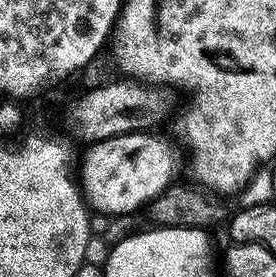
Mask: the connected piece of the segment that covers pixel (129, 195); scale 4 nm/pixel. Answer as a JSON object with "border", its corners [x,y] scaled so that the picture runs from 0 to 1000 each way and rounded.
{"border":[[[543,469],[467,477],[366,505],[308,538],[312,552],[290,563],[275,635],[312,733],[337,762],[373,765],[402,787],[457,780],[496,751],[525,755],[543,726],[634,661],[645,563],[594,495],[554,487],[565,484]]]}

